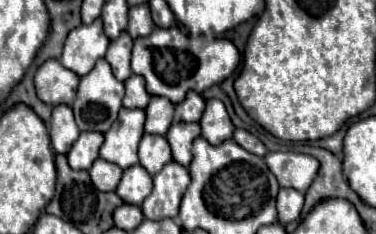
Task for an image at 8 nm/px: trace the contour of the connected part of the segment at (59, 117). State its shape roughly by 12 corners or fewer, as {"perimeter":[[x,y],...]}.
{"perimeter":[[55,107],[49,137],[55,153],[67,155],[79,137],[71,107]]}

